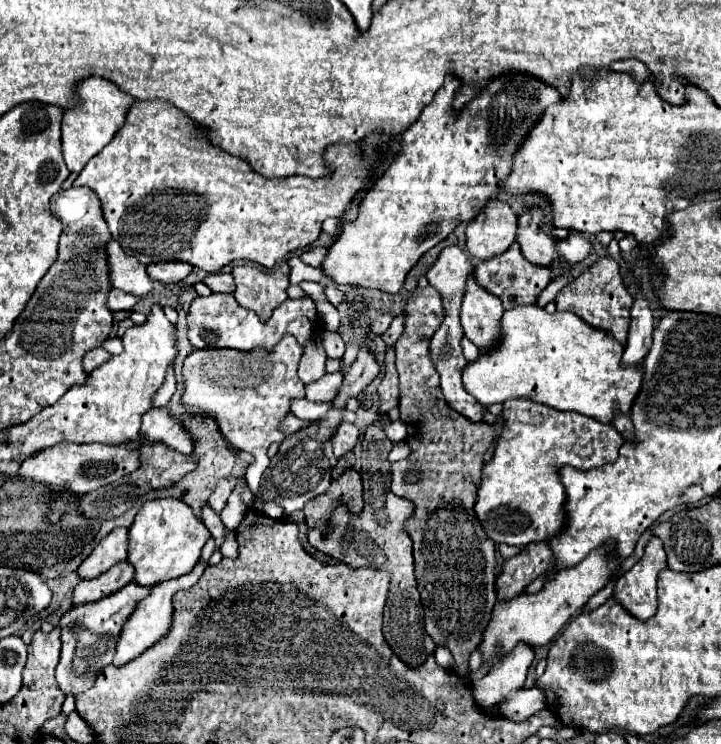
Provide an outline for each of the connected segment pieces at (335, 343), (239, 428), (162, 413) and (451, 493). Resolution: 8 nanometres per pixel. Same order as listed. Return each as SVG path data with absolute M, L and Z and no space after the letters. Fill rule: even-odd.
M325 332L323 346L325 346L329 358L337 358L337 360L341 360L343 354L345 354L345 342L341 340L341 336L339 336L337 332Z
M283 336L281 342L269 352L263 348L253 348L251 352L241 352L241 350L193 350L193 354L187 356L185 366L183 366L183 376L185 376L185 394L183 394L183 402L187 406L191 406L197 412L205 412L211 414L219 428L223 428L223 436L237 446L239 450L245 450L249 454L255 456L255 462L247 468L245 480L251 488L251 492L255 494L257 502L263 508L263 514L269 518L283 518L285 510L281 504L265 500L261 496L261 480L263 480L263 472L269 466L269 458L267 458L267 450L273 442L281 442L285 436L281 432L281 422L283 418L289 414L291 402L297 398L305 398L305 384L299 380L297 376L297 362L303 354L301 344L297 344L295 336Z
M169 406L151 408L143 416L141 436L145 436L145 442L165 442L169 448L181 454L191 454L195 448L193 436L183 428L181 420L171 414Z
M427 286L427 288L417 288L417 290L413 292L413 296L407 300L405 308L403 308L403 314L405 314L405 330L403 330L401 338L397 340L397 344L395 344L395 356L397 356L397 362L395 362L395 364L397 364L397 372L399 372L399 392L401 392L399 410L401 410L401 420L403 420L403 424L407 426L405 442L411 446L411 456L409 456L407 460L401 460L401 462L391 464L391 492L393 492L395 496L401 496L401 498L407 498L407 500L415 502L415 510L417 510L417 514L413 514L413 516L405 522L405 530L407 530L407 534L411 536L411 540L413 540L415 578L417 578L417 588L419 588L419 594L421 594L423 610L425 610L425 630L427 630L427 634L433 638L433 642L435 642L437 646L447 646L447 648L451 650L451 654L453 654L453 658L455 658L453 668L455 668L459 674L465 676L465 674L469 674L469 656L471 656L471 652L475 652L477 646L481 644L481 640L483 640L483 630L487 628L487 624L489 624L489 620L491 620L493 606L495 606L495 602L497 602L497 594L495 594L495 578L497 578L497 576L495 576L495 544L491 544L489 536L485 534L485 530L483 530L483 526L481 526L481 522L477 520L475 510L473 510L473 506L475 506L475 502L477 502L477 486L481 484L483 454L485 454L485 450L491 446L491 440L495 438L495 428L493 428L493 426L487 426L487 424L471 424L465 416L461 416L461 414L457 414L453 408L449 408L449 404L445 402L445 398L443 398L443 394L441 394L439 374L437 374L437 370L435 370L435 366L433 366L433 362L431 362L431 358L429 358L429 340L431 340L431 336L437 332L437 328L441 326L441 322L443 322L443 318L445 318L445 308L443 308L441 304L443 304L443 302L441 302L441 294L439 294L433 286ZM411 466L417 466L417 468L421 470L421 480L419 480L417 484L405 484L405 482L403 482L403 476L405 476L407 468L411 468Z

